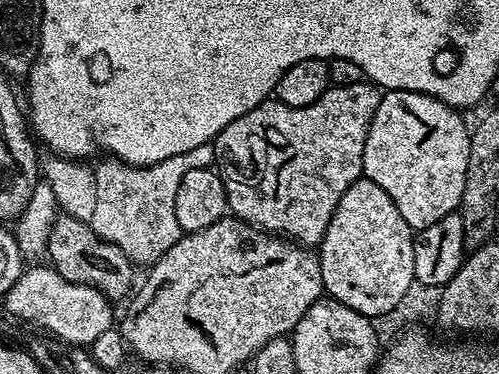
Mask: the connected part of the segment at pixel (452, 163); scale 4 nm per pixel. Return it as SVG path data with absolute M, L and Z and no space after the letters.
M403 89L383 92L376 107L376 115L364 143L362 172L365 177L372 179L372 183L377 183L379 187L384 187L384 191L388 191L388 199L396 203L400 215L404 215L404 223L408 223L408 227L416 231L432 227L432 223L444 219L444 215L455 212L462 204L464 179L468 175L471 135L471 130L468 125L466 129L462 117L459 110L432 95Z

